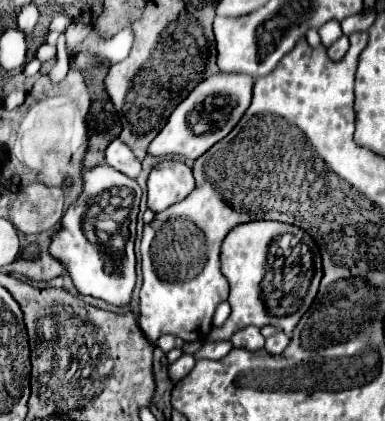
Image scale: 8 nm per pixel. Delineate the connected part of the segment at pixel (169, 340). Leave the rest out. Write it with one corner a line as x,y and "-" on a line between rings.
164,335
164,337
158,339
156,345
158,345
164,353
168,353
168,351
172,351
172,349
176,349
176,347
182,347
182,343
184,343
184,341
180,341
176,335

